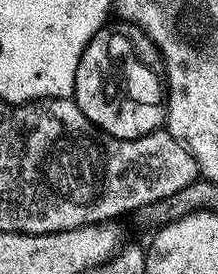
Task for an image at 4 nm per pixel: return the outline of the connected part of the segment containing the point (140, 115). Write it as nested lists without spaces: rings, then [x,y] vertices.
[[[97,31],[80,57],[74,82],[75,103],[99,132],[114,139],[138,139],[159,130],[166,118],[164,83],[138,56],[134,43],[122,31]]]

